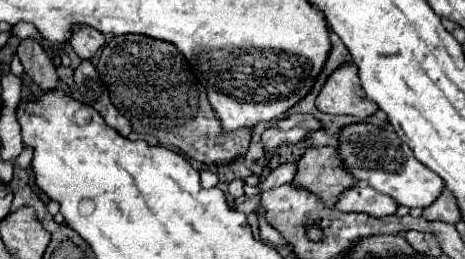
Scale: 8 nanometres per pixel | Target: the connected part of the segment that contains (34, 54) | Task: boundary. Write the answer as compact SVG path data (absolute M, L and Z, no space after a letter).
M23 39L21 47L17 49L17 57L25 67L25 73L41 91L51 91L57 87L59 81L57 69L53 67L49 55L43 51L43 47L37 41Z

